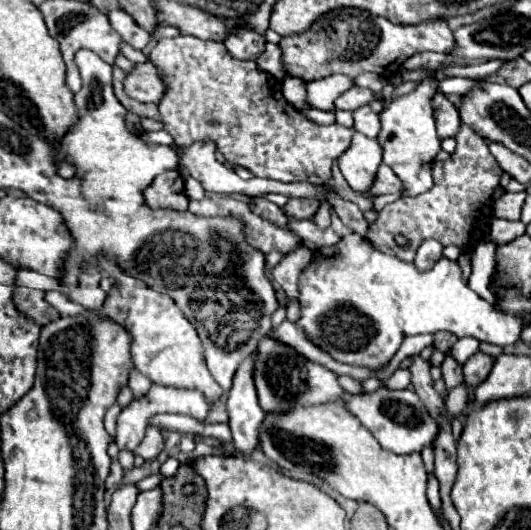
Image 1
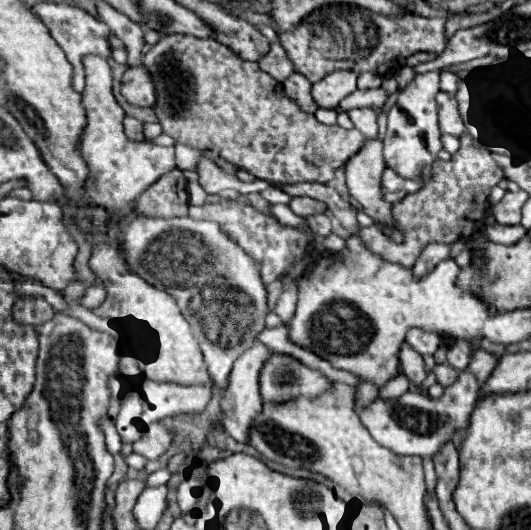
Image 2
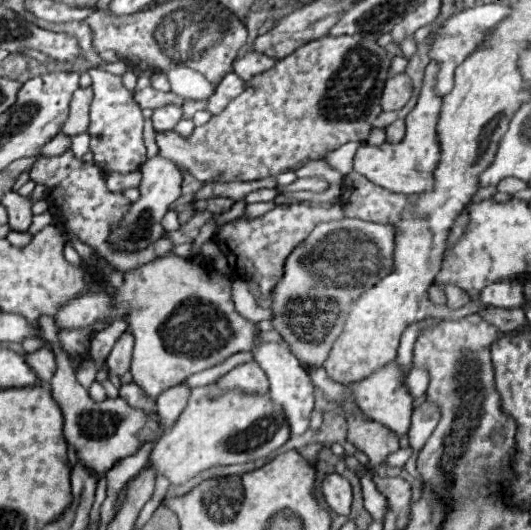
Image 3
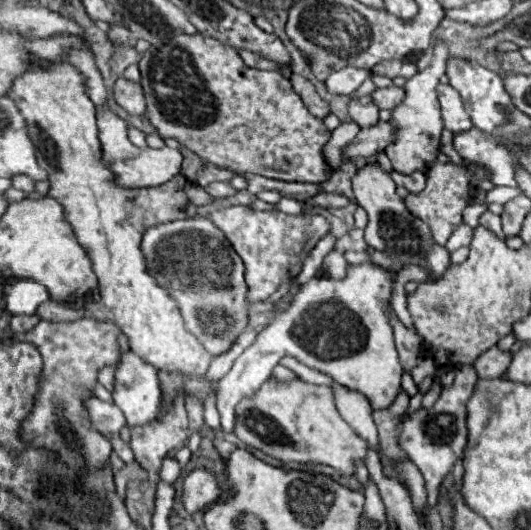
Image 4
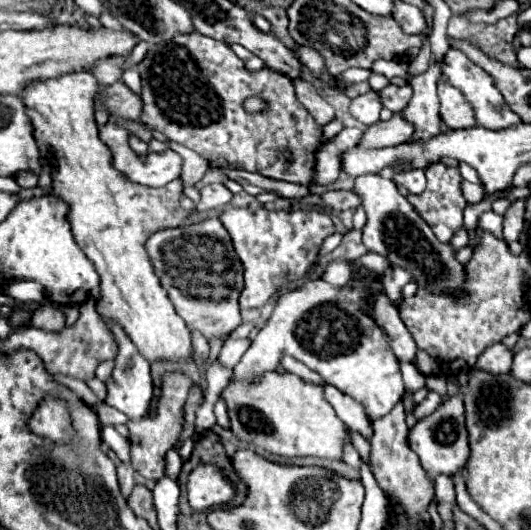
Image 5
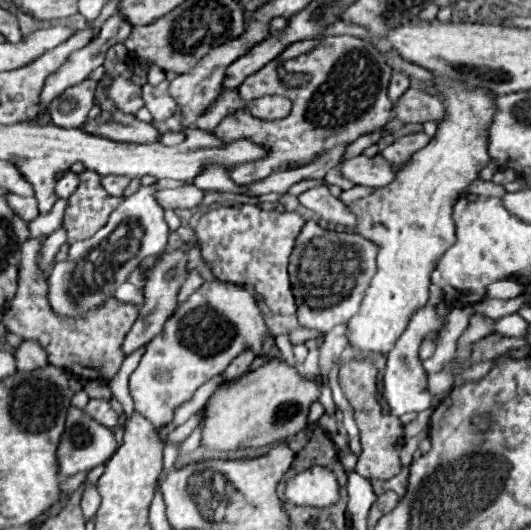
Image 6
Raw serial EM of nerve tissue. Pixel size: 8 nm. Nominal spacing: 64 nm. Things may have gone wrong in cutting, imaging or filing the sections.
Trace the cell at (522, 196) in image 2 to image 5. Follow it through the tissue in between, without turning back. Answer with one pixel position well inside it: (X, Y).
(514, 219)

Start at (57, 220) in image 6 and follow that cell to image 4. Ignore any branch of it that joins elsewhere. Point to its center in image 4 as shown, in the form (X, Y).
(489, 220)

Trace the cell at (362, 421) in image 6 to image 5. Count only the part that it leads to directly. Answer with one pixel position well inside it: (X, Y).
(151, 437)

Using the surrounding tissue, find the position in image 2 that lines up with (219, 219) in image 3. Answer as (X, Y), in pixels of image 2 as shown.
(311, 219)

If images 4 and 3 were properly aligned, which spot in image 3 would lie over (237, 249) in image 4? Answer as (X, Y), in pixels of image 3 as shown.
(293, 249)

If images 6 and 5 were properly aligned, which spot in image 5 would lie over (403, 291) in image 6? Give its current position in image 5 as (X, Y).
(127, 291)

